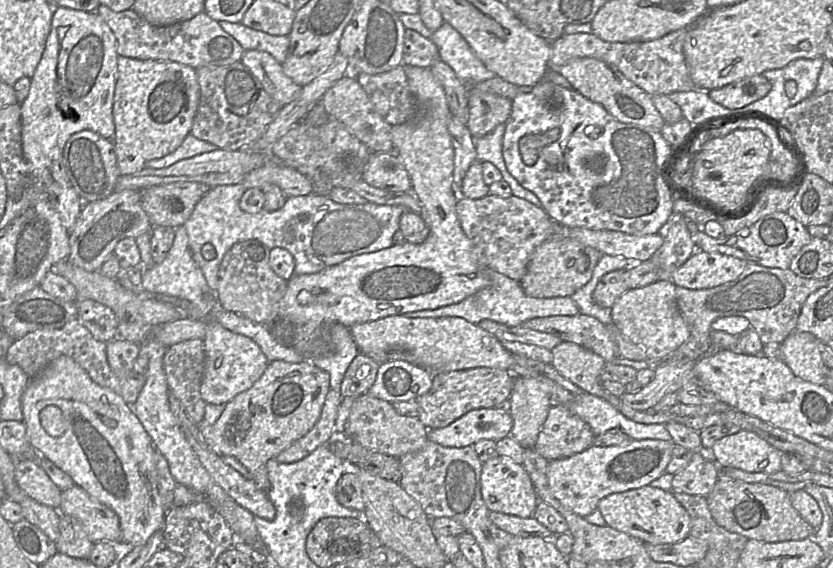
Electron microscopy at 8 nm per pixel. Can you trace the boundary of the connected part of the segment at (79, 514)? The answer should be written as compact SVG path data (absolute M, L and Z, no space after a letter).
M73 485L61 491L58 511L77 518L92 542L121 541L119 517L110 507Z

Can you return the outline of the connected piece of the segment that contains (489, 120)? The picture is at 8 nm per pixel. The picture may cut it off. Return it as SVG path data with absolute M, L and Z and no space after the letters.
M476 87L468 89L467 128L474 139L506 123L512 110L512 101L493 93L481 92Z

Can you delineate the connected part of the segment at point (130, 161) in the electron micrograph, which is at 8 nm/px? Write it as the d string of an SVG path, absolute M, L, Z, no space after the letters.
M118 56L112 140L120 175L133 174L148 161L173 152L190 133L199 97L196 69L178 62Z

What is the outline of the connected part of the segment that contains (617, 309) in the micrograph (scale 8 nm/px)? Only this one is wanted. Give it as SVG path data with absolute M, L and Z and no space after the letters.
M659 280L641 288L628 290L611 307L611 318L623 336L645 351L646 362L650 365L659 363L664 357L679 348L690 335L689 328L677 305L676 285L671 280Z

